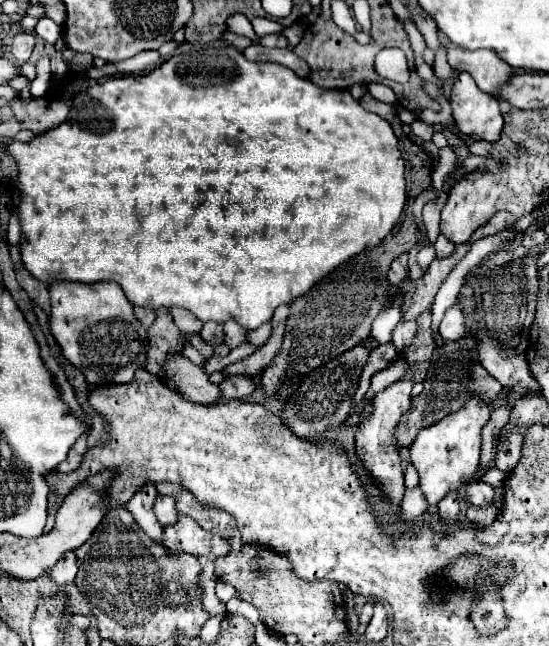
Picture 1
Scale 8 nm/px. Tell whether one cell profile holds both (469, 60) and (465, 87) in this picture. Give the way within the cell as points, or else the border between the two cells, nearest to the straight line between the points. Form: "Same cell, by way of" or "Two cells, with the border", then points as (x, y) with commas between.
Two cells, with the border (458, 73), (462, 71), (467, 71), (474, 78), (476, 85), (482, 91), (485, 91), (488, 95), (499, 97)

